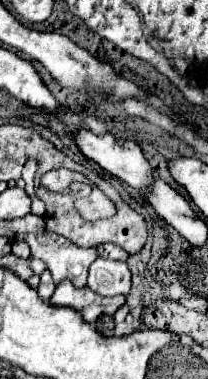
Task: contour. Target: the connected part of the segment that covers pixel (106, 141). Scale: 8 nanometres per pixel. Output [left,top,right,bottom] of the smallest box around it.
[75,130,157,192]

